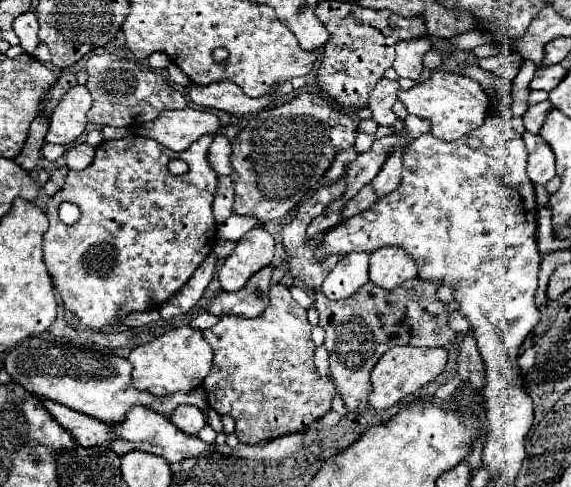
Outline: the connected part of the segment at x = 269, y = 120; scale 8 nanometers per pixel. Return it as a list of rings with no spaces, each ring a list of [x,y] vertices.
[[[300,93],[294,99],[272,107],[262,109],[256,117],[248,121],[248,125],[242,129],[242,133],[232,143],[232,167],[234,173],[230,175],[234,181],[234,213],[238,215],[254,215],[260,219],[260,223],[278,219],[288,215],[324,177],[326,169],[334,161],[334,157],[350,149],[356,141],[358,131],[358,113],[352,109],[336,109],[324,95],[320,93]]]

